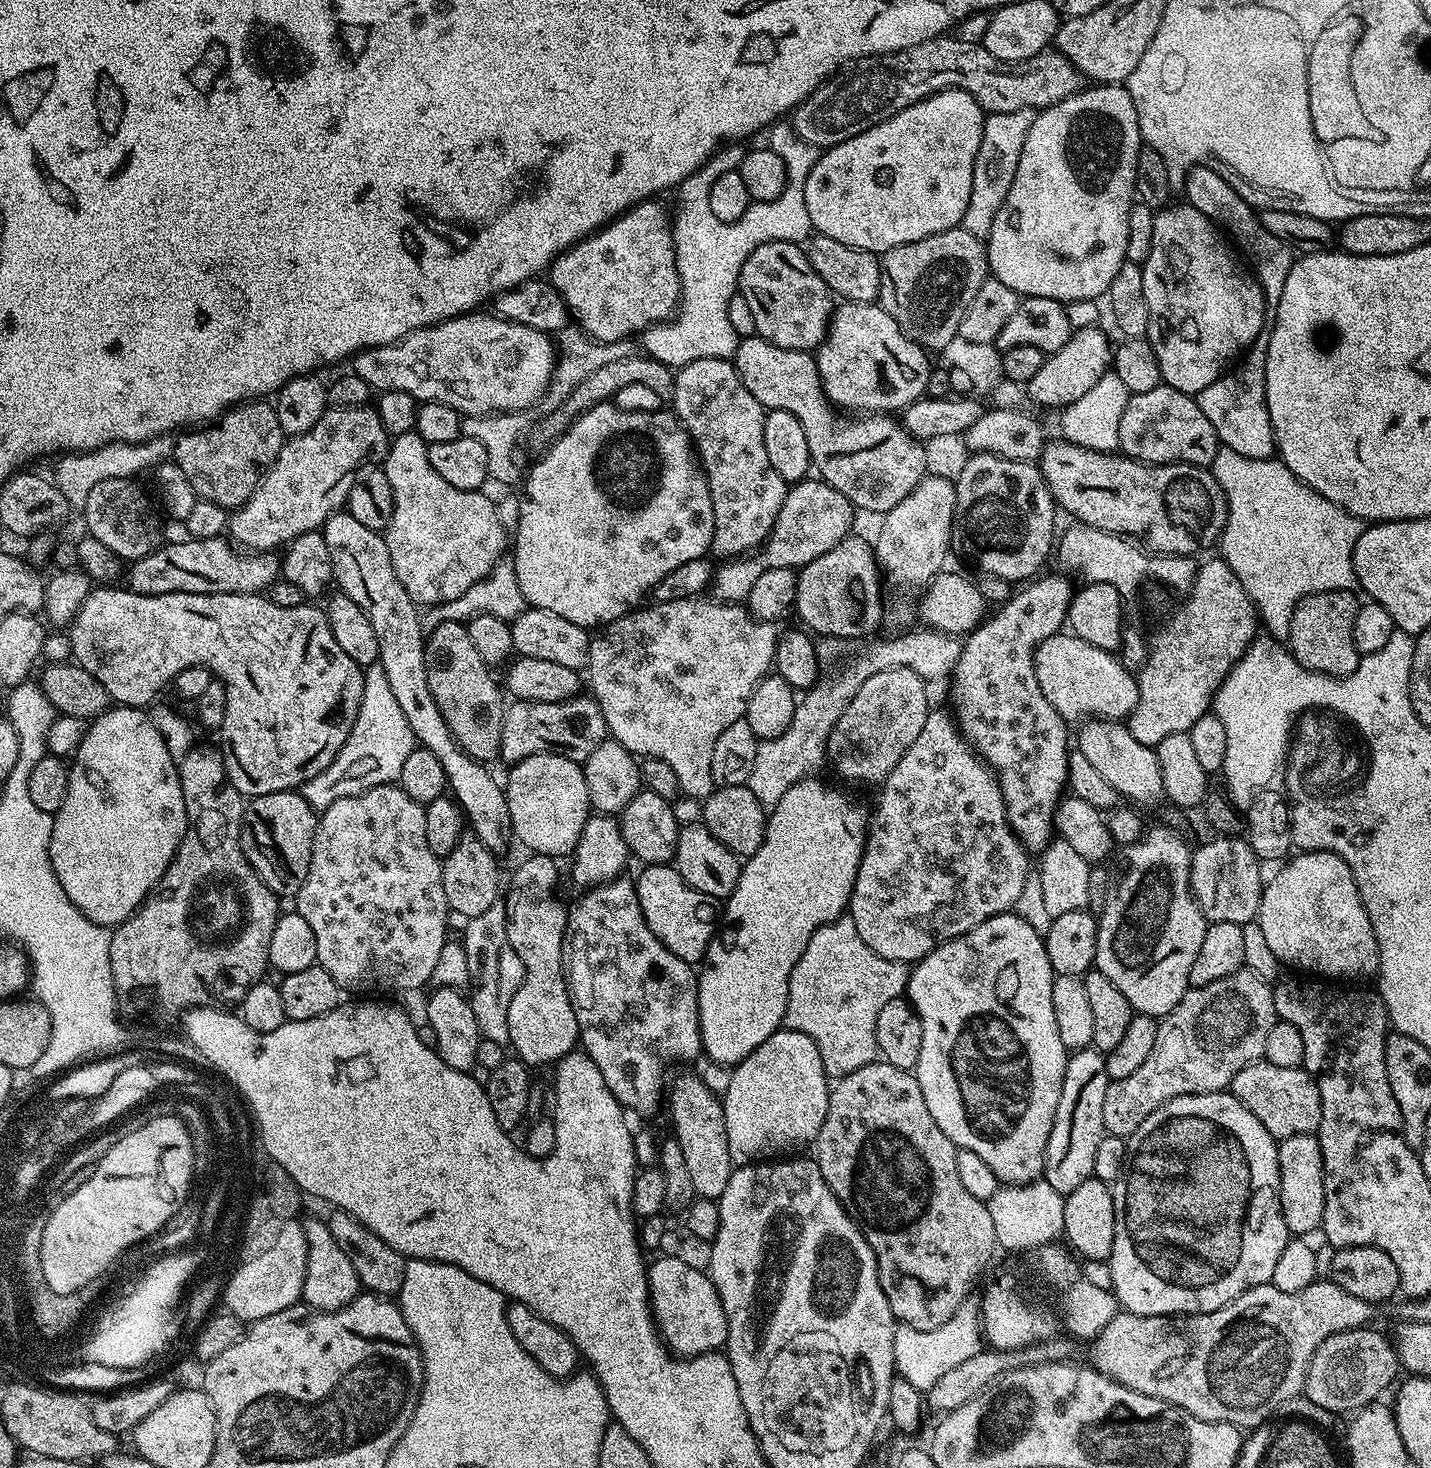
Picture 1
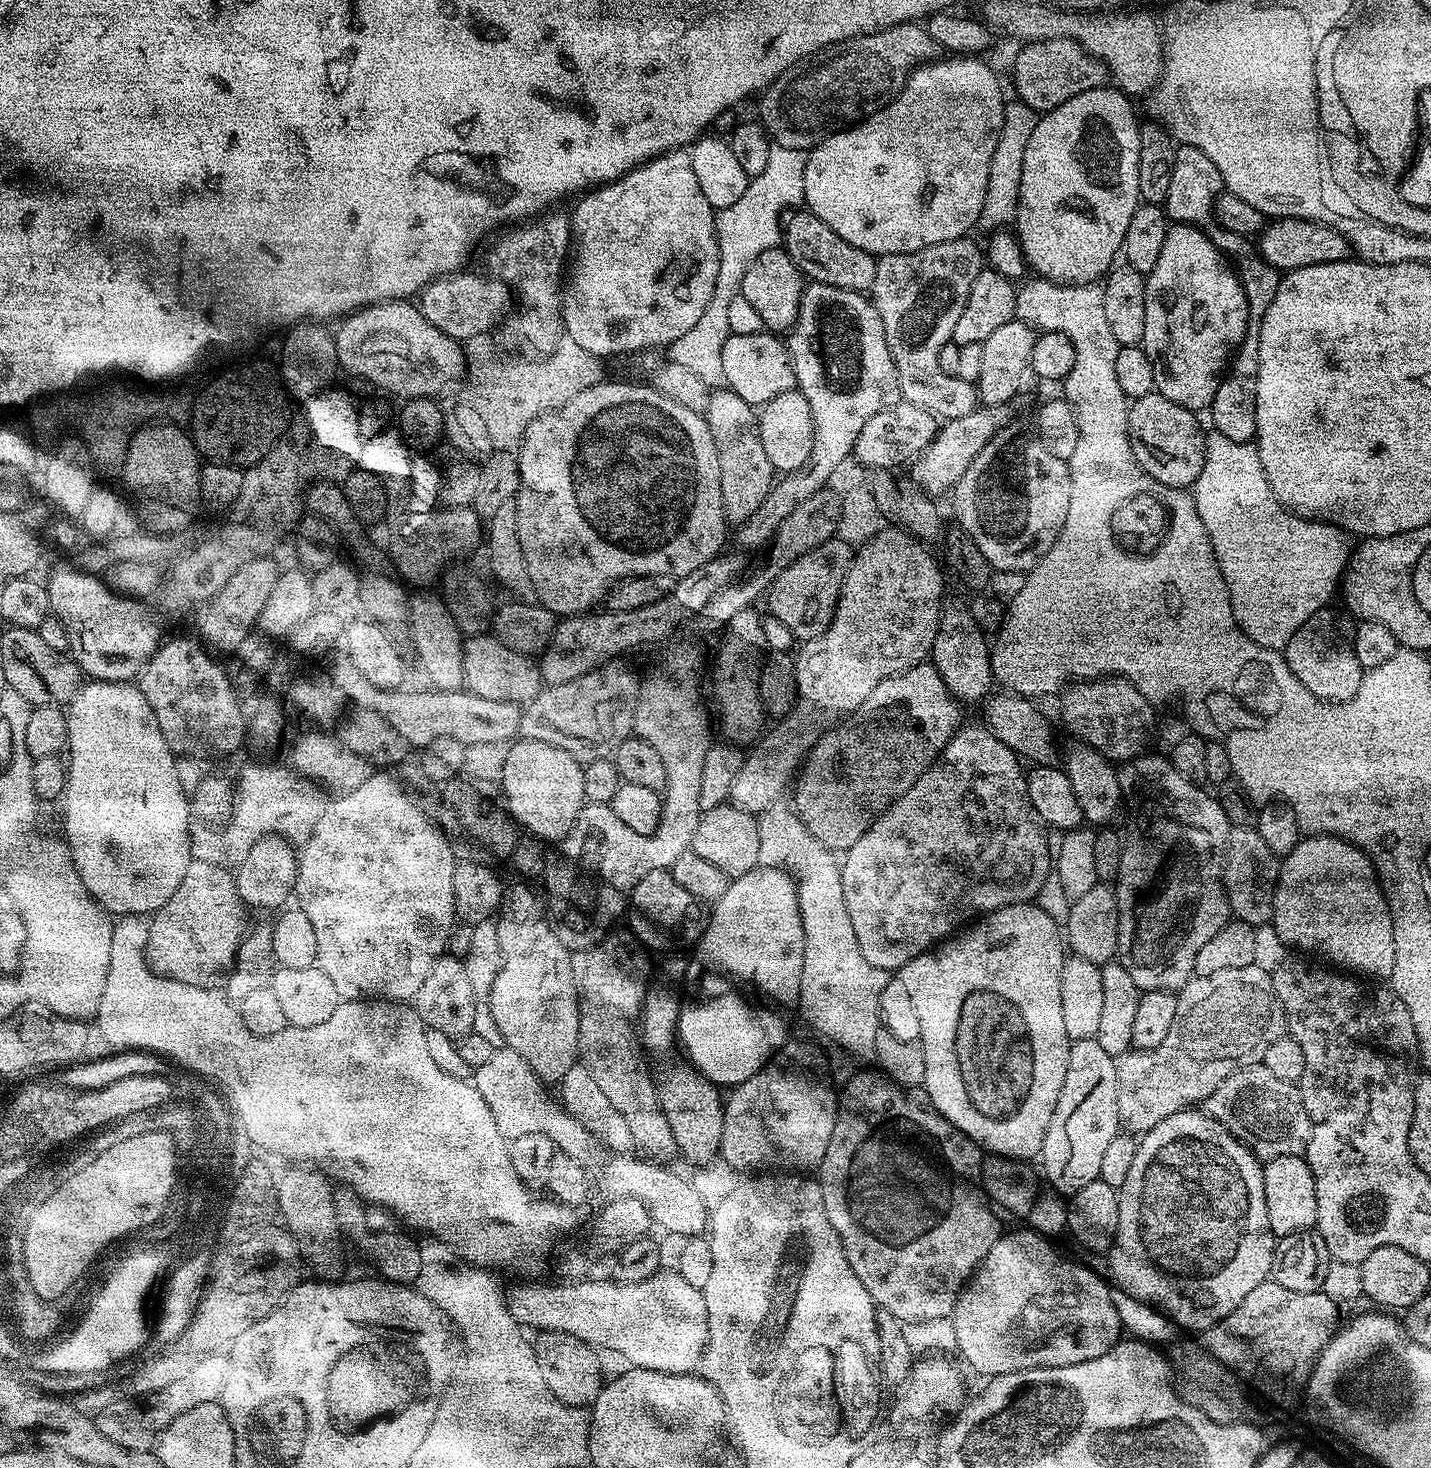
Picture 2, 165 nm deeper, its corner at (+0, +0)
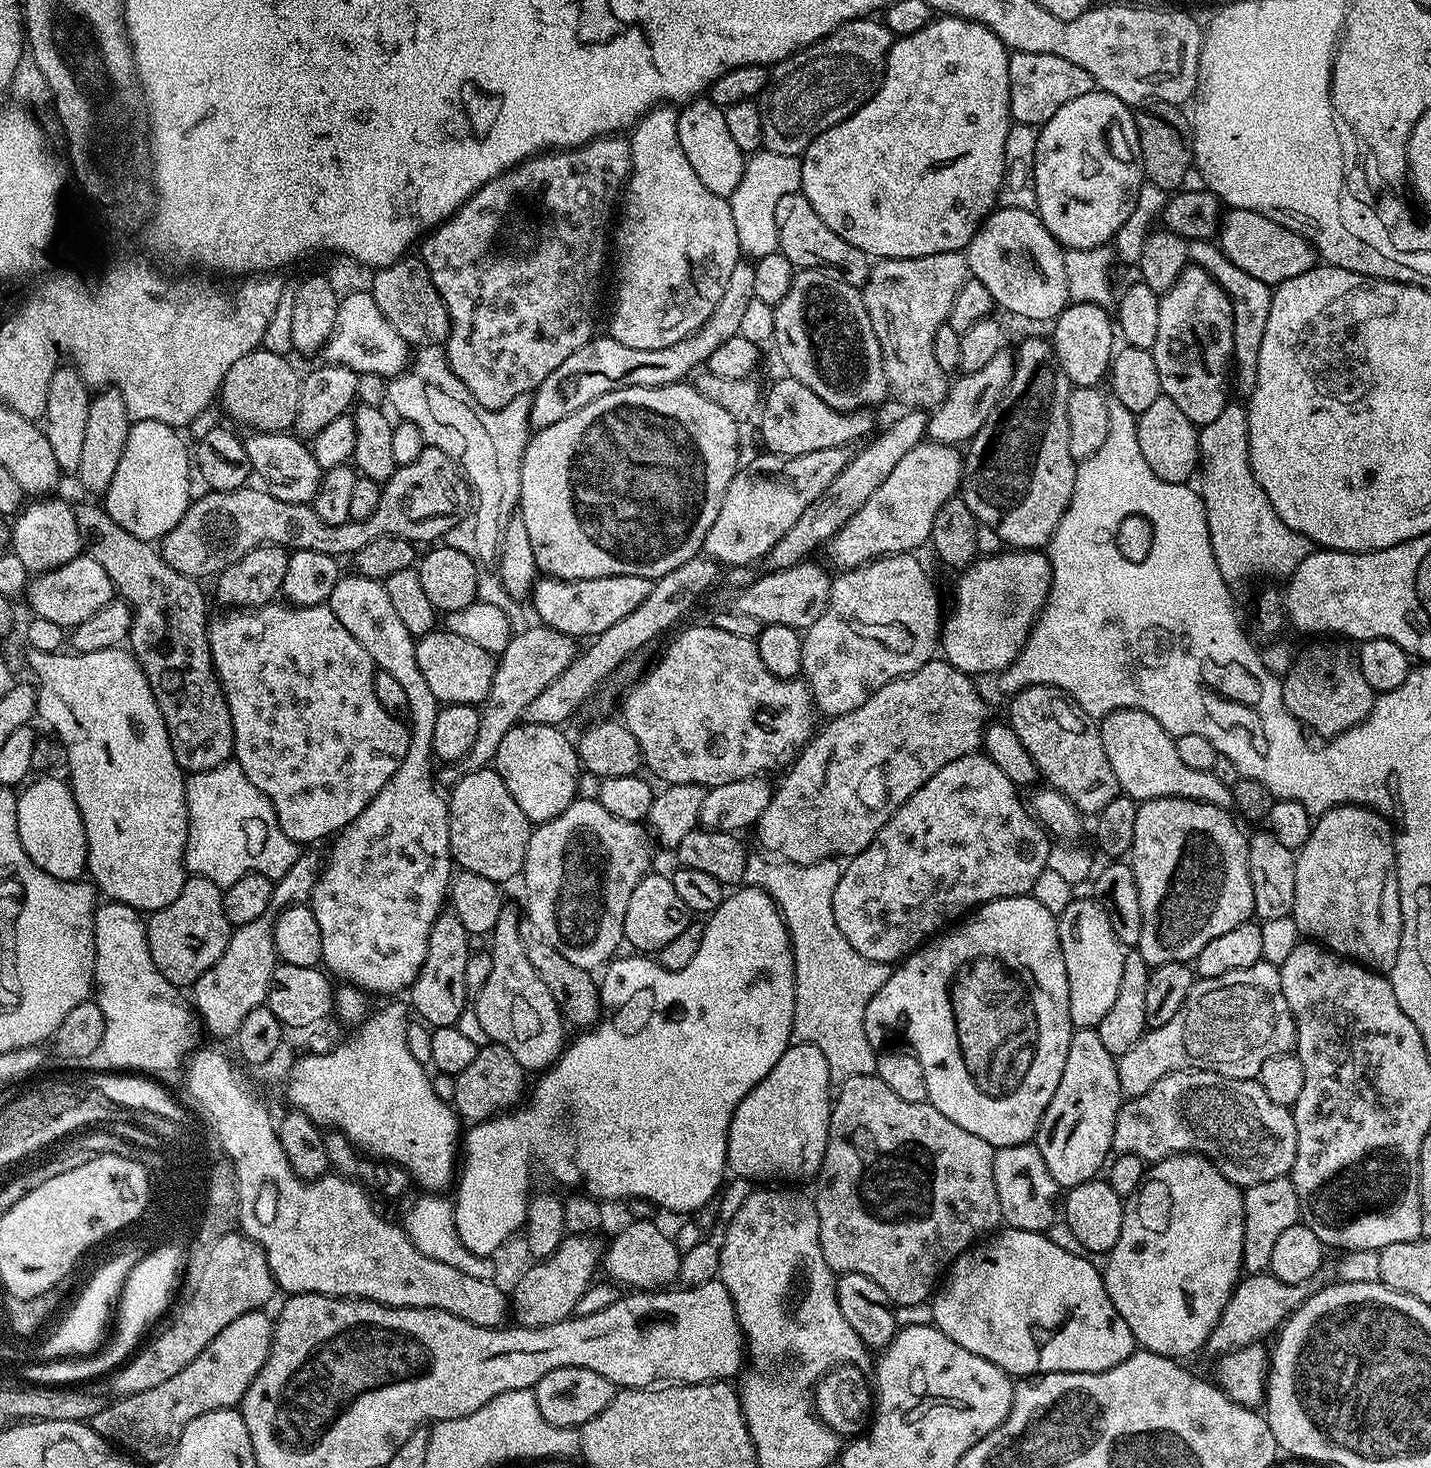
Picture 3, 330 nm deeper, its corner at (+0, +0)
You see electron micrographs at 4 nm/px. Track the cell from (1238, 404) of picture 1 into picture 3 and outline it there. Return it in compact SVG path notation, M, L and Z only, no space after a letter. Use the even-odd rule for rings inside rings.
M1189 240L1188 259L1195 267L1206 270L1222 286L1232 307L1232 364L1234 365L1234 388L1251 397L1258 382L1258 350L1262 350L1262 334L1266 334L1266 318L1270 318L1270 302L1273 285L1250 278L1246 270L1234 266L1230 258L1221 250L1219 243L1212 240Z

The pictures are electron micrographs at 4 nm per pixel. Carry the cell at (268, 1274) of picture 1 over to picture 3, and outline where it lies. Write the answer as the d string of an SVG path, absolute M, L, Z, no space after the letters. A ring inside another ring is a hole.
M236 1233L228 1240L204 1248L204 1253L196 1253L195 1260L188 1260L183 1271L170 1311L146 1342L135 1349L132 1358L111 1373L111 1395L119 1398L142 1394L142 1390L150 1390L150 1386L174 1378L174 1374L178 1374L182 1366L190 1366L190 1362L234 1322L234 1318L263 1309L264 1303L276 1291L276 1280L266 1262L266 1254L249 1236Z

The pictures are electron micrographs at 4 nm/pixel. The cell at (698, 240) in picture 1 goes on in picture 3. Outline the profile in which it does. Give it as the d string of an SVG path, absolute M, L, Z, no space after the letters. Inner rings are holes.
M767 150L753 152L747 157L742 182L730 197L734 214L734 230L738 230L738 246L745 257L753 261L774 254L780 246L780 225L776 219L778 202L786 194L800 191L802 166L800 156L774 154Z

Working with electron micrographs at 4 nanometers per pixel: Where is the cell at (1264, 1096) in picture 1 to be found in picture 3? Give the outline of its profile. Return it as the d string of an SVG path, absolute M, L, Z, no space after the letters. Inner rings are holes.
M1185 1070L1183 1072L1171 1072L1170 1074L1166 1074L1162 1078L1158 1078L1158 1082L1154 1082L1154 1086L1150 1086L1150 1090L1146 1090L1146 1094L1134 1096L1123 1101L1118 1118L1115 1120L1112 1144L1113 1149L1117 1153L1124 1152L1126 1154L1134 1154L1146 1162L1164 1160L1168 1156L1175 1156L1181 1152L1194 1152L1197 1156L1204 1156L1207 1160L1212 1161L1231 1184L1243 1190L1245 1188L1253 1188L1258 1182L1278 1180L1287 1177L1289 1173L1291 1173L1292 1167L1294 1166L1296 1151L1298 1150L1298 1134L1296 1133L1296 1123L1292 1117L1291 1107L1286 1104L1274 1102L1273 1099L1270 1098L1270 1094L1266 1094L1266 1090L1262 1090L1259 1079L1232 1080L1229 1076L1222 1075L1221 1072Z

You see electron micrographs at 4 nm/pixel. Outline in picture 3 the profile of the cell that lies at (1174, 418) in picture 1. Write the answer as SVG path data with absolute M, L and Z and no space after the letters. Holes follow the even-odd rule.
M1162 394L1158 402L1153 402L1145 412L1139 413L1136 429L1138 446L1142 446L1142 458L1150 462L1150 470L1154 470L1154 474L1166 482L1188 484L1200 460L1200 433L1197 425L1192 424L1190 418L1178 410L1178 406L1174 406L1170 397Z

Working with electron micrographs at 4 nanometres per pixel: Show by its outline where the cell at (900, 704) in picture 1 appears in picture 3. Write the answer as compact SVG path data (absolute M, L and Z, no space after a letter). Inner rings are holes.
M933 658L925 662L918 670L905 676L899 676L898 679L891 680L889 684L882 686L877 692L873 692L871 696L866 698L866 702L862 702L862 706L858 706L858 710L850 710L841 716L831 717L827 721L828 725L824 729L821 727L791 761L790 767L787 769L789 772L785 774L784 781L780 785L778 783L775 785L770 798L770 806L766 806L766 810L762 810L762 814L756 819L754 833L756 832L761 846L765 848L761 849L781 861L803 865L817 864L829 858L841 858L840 856L851 858L857 856L862 850L866 850L866 846L870 846L870 842L874 842L878 830L882 830L882 826L886 826L888 817L895 814L931 776L938 774L938 770L942 770L942 766L963 756L973 755L983 745L984 730L990 723L990 717L988 717L988 704L980 697L976 684L977 681L967 672L958 670L943 658Z

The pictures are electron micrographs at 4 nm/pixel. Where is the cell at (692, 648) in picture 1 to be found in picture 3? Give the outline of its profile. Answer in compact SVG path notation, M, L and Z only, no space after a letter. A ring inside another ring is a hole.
M579 798L573 800L570 806L566 806L566 810L562 814L558 814L554 819L548 820L544 824L537 824L533 827L530 834L530 846L526 846L526 862L522 873L524 892L528 895L526 916L527 919L534 922L534 926L538 926L538 930L542 930L542 934L550 942L550 946L554 946L554 950L558 950L558 954L562 954L562 958L570 958L570 962L574 962L574 966L582 966L589 970L596 970L596 967L599 969L601 966L607 965L617 955L616 947L625 943L626 906L630 902L630 894L634 894L634 886L638 886L642 877L649 875L648 863L652 860L651 854L648 853L648 840L644 837L642 829L645 832L643 827L634 826L630 822L614 818L614 814L603 811L599 800L582 800Z

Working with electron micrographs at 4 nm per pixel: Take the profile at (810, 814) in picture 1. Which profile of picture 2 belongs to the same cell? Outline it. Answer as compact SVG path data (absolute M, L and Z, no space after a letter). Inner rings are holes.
M763 866L750 870L750 874L735 877L726 894L711 905L704 932L692 954L688 960L688 975L682 985L686 999L676 1027L679 1047L684 1047L689 1056L685 1057L692 1067L713 1084L741 1084L784 1047L789 1039L788 1016L780 1008L795 1009L800 1002L804 931L795 880L780 868Z

